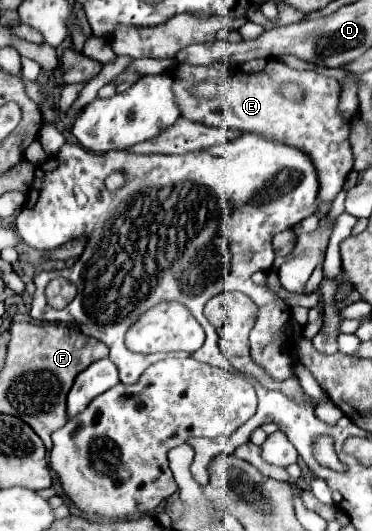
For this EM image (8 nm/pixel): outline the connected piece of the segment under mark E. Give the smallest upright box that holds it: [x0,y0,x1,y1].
[173,58,353,202]

